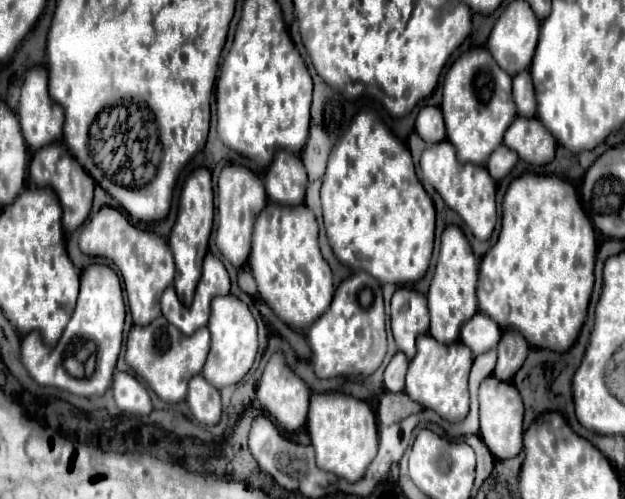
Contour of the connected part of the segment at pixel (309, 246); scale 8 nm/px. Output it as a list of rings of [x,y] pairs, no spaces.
[[[266,204],[260,212],[248,258],[252,276],[258,284],[260,298],[290,328],[304,330],[326,312],[334,296],[332,272],[318,248],[318,224],[314,212],[304,204],[298,208],[282,208],[282,204]]]

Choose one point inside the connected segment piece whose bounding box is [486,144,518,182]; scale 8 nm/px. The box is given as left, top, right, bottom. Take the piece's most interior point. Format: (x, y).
(502, 160)

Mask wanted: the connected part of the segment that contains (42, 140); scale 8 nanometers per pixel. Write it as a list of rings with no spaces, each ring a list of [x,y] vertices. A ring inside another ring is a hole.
[[[36,66],[32,70],[28,70],[26,80],[22,84],[22,96],[20,96],[20,108],[18,108],[18,118],[20,118],[20,126],[22,126],[22,134],[24,140],[28,144],[28,148],[32,152],[54,144],[54,142],[62,142],[62,126],[64,126],[64,112],[58,104],[54,104],[54,100],[50,100],[48,96],[48,80],[46,80],[46,68]]]

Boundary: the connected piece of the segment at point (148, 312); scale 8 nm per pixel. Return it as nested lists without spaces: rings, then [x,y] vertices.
[[[104,206],[82,226],[78,242],[84,254],[108,258],[118,266],[124,276],[124,290],[128,294],[134,324],[146,326],[160,316],[160,296],[168,286],[172,286],[176,274],[174,258],[164,238],[138,230],[116,208]]]

